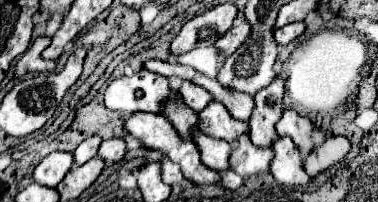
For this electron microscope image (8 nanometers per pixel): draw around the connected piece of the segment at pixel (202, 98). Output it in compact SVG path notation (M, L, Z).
M182 82L180 94L194 112L202 112L202 108L206 108L206 104L212 100L212 96L202 86L196 86L192 82Z

